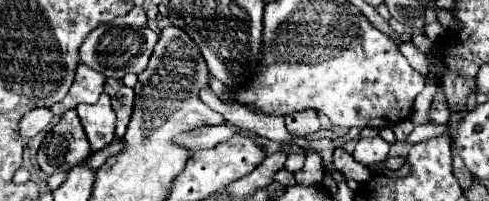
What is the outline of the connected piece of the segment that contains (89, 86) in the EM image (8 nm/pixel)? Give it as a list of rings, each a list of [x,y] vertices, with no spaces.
[[[80,63],[78,69],[76,69],[76,79],[68,91],[68,95],[50,107],[50,111],[54,115],[64,115],[68,109],[74,109],[78,103],[94,103],[98,101],[98,97],[102,95],[104,91],[104,83],[106,83],[106,77],[102,77],[102,73],[90,69],[88,65]]]

